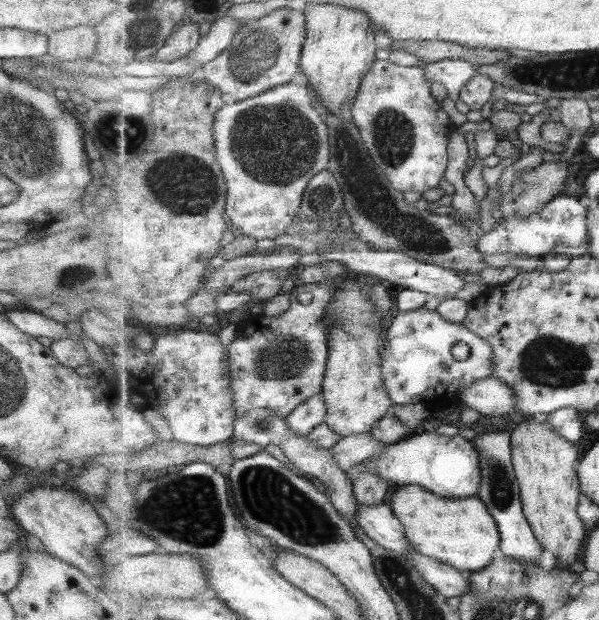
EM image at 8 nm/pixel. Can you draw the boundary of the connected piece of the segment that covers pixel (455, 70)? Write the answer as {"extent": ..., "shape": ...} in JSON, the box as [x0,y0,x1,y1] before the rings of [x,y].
{"extent":[426,59,479,114],"shape":[[[443,59],[431,63],[426,67],[427,77],[431,82],[440,82],[447,89],[448,96],[457,101],[457,107],[463,114],[467,114],[471,107],[460,99],[462,89],[475,75],[479,75],[477,64],[463,59]]]}

